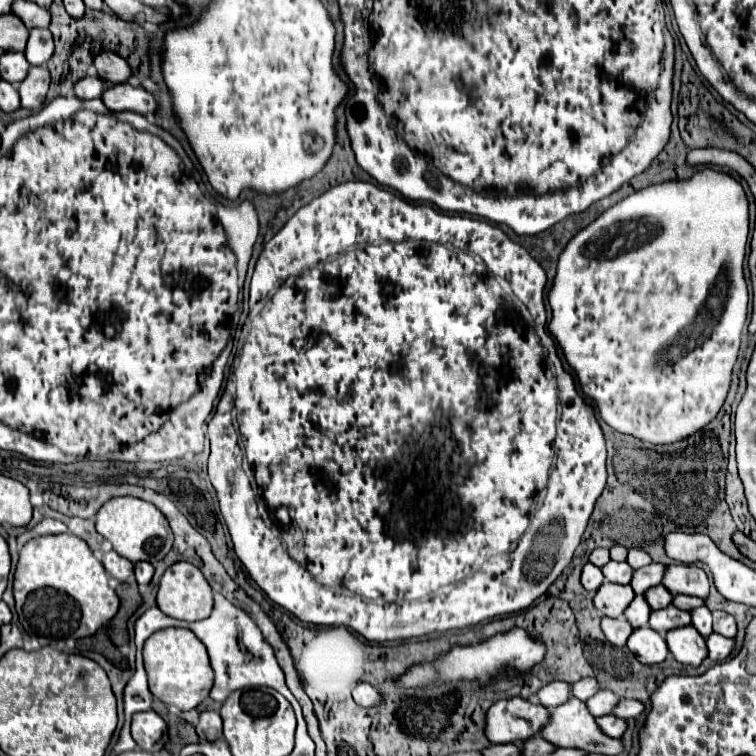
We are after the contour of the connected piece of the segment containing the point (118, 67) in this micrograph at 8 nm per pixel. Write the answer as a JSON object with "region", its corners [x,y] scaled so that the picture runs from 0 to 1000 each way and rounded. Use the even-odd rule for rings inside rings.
{"region":[[[136,67],[126,73],[123,86],[128,91],[128,99],[136,102],[136,107],[152,112],[152,110],[165,110],[168,102],[173,99],[173,91],[163,75],[157,75],[149,67]]]}

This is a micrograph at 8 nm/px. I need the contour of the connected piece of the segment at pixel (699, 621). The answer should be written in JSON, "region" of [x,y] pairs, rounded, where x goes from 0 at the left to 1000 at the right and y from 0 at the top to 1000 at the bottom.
{"region":[[[925,803],[925,806],[914,806],[914,827],[930,840],[940,840],[940,808],[935,803]]]}

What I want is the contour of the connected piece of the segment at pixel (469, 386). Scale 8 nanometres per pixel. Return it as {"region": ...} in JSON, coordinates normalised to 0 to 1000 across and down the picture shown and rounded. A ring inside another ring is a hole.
{"region":[[[459,239],[417,261],[348,327],[329,386],[329,407],[332,415],[339,417],[332,422],[332,438],[316,470],[319,485],[311,491],[316,566],[307,558],[310,520],[299,513],[287,546],[276,557],[276,634],[287,649],[292,681],[316,742],[361,798],[372,800],[401,824],[454,827],[485,848],[541,848],[570,837],[628,829],[642,819],[692,808],[745,758],[769,718],[784,668],[800,647],[803,594],[784,538],[766,522],[758,496],[745,485],[734,464],[734,451],[724,438],[718,401],[721,377],[724,364],[718,353],[660,300],[615,284],[583,282],[570,271],[536,266],[483,239]],[[358,376],[374,377],[374,382],[364,382],[353,397],[344,397],[344,377],[349,385],[352,380],[357,382]]]}

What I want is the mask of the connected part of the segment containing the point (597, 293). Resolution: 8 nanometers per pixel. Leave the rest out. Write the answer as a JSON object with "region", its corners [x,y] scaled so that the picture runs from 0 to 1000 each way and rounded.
{"region":[[[933,224],[919,229],[909,239],[896,239],[896,237],[880,239],[827,261],[824,266],[803,276],[798,284],[792,284],[776,303],[766,306],[739,337],[737,366],[726,385],[726,401],[731,411],[726,438],[734,443],[734,448],[745,459],[745,467],[753,483],[761,488],[774,522],[779,522],[790,533],[798,557],[806,560],[813,570],[837,575],[843,581],[851,581],[866,589],[882,589],[930,567],[951,546],[967,509],[967,488],[975,478],[978,448],[988,425],[988,377],[983,369],[985,321],[991,308],[988,274],[991,274],[988,261],[980,245],[967,231]]]}

